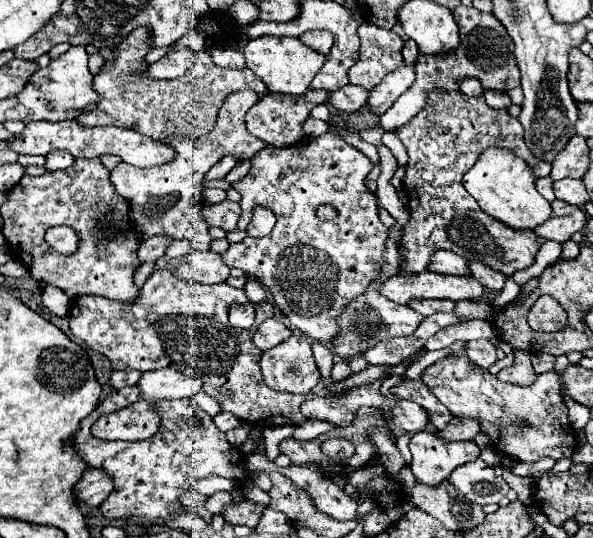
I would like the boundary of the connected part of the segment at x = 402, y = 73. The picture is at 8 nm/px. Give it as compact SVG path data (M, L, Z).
M401 66L393 74L385 76L383 82L371 90L371 96L367 100L369 112L375 116L383 116L385 110L389 110L391 104L413 84L413 80L415 80L413 66Z

